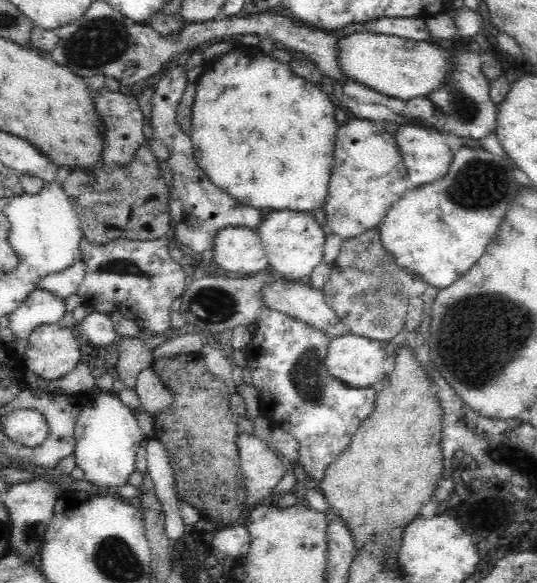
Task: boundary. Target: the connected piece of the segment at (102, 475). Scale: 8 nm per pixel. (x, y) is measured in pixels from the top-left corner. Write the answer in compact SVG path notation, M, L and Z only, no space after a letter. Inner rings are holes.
M99 391L84 398L85 405L78 416L75 428L76 466L83 470L84 480L101 488L121 488L136 471L135 455L146 437L138 426L138 420L119 401L114 393Z

